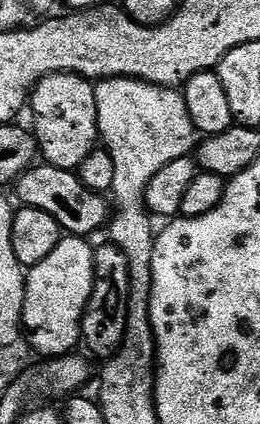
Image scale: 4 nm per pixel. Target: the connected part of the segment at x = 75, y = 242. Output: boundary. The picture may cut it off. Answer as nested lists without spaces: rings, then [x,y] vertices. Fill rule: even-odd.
[[[64,236],[60,240],[60,244],[56,244],[56,248],[52,248],[52,253],[46,257],[45,260],[40,260],[40,264],[29,267],[26,276],[26,291],[24,292],[24,312],[22,313],[22,328],[24,331],[25,341],[30,341],[30,346],[38,354],[43,354],[43,359],[61,358],[65,355],[69,355],[76,347],[81,343],[82,340],[82,317],[84,312],[88,308],[90,303],[90,297],[92,296],[92,288],[94,287],[94,251],[93,245],[89,246],[87,239],[82,236]]]

